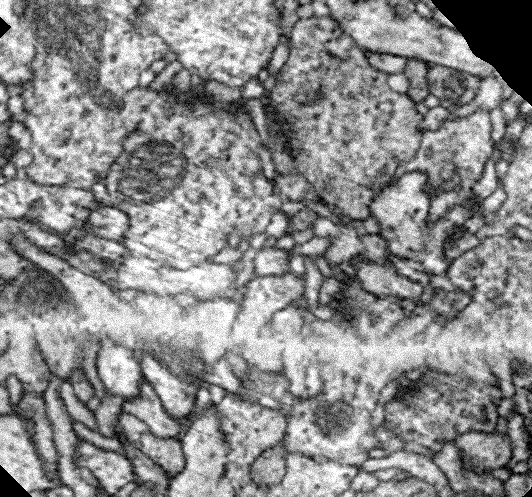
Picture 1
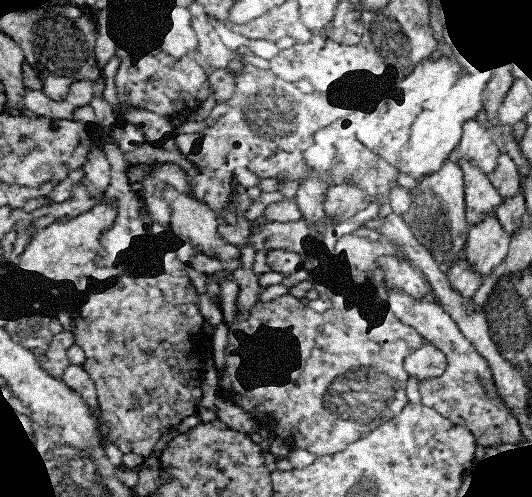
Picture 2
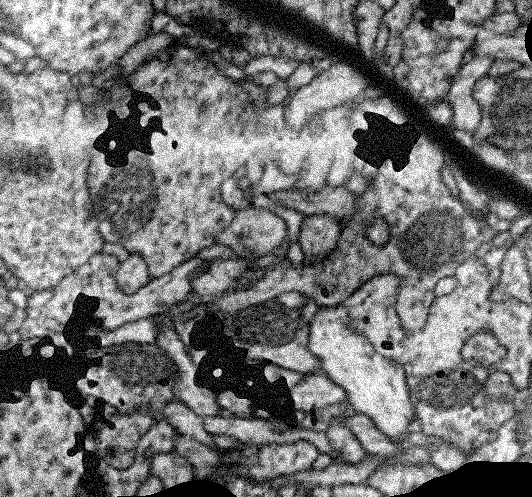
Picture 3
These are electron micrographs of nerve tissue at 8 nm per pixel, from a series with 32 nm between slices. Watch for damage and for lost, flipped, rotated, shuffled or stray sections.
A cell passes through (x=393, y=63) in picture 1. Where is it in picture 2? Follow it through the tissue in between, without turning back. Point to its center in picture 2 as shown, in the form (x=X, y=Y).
(x=75, y=376)

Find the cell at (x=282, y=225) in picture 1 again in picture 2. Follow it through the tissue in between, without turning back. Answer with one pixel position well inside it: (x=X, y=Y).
(x=271, y=291)

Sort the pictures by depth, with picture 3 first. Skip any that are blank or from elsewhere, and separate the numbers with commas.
3, 2, 1

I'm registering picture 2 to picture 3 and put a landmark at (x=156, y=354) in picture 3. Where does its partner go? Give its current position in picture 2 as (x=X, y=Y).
(x=494, y=311)

